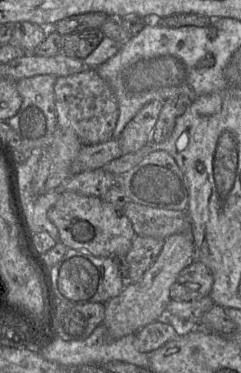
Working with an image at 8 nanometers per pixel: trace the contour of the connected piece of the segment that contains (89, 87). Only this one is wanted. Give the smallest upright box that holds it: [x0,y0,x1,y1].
[54,68,119,146]

